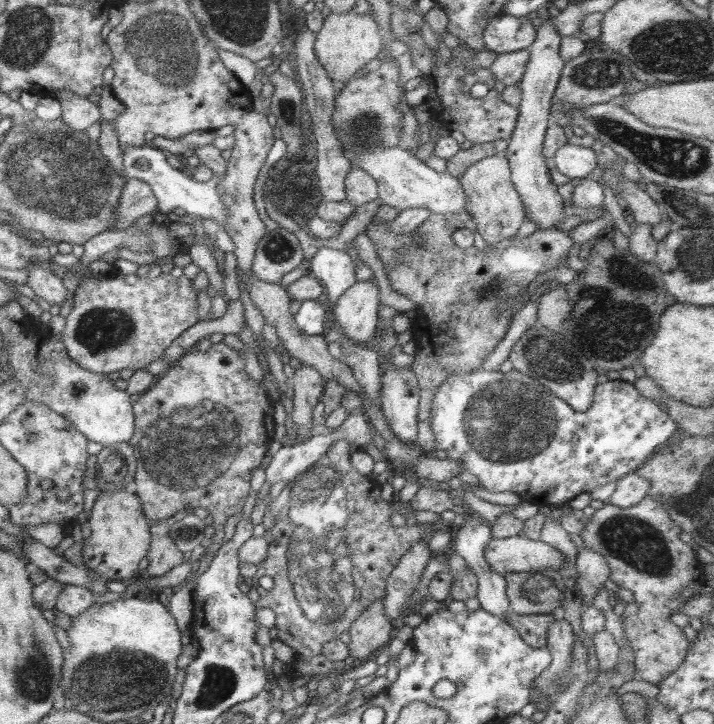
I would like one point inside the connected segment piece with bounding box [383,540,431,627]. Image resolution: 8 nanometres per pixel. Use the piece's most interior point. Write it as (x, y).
(401, 583)

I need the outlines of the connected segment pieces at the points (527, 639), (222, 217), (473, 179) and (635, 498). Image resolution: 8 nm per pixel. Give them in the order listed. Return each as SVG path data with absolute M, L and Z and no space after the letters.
M512 612L506 616L506 622L513 626L522 637L525 644L532 648L547 647L548 626L557 619L557 612L554 614L516 614Z
M150 144L130 148L126 153L123 153L126 175L130 180L137 179L150 186L157 199L157 210L162 215L169 216L175 209L181 209L185 214L214 220L221 230L230 219L230 212L217 192L218 178L213 175L209 182L197 182L190 176L186 176L182 170L172 168L165 155L164 152L155 149Z
M504 154L488 156L474 162L464 176L460 178L469 204L467 205L468 214L476 223L474 228L482 235L484 240L493 245L500 241L516 237L520 226L526 222L524 205L519 195L514 189L511 180L511 169Z
M635 472L630 473L617 480L616 489L607 502L620 508L628 508L638 504L644 497L648 497L650 488L649 480Z

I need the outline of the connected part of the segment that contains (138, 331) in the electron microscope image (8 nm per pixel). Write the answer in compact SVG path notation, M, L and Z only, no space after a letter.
M116 272L116 276L111 277L107 275L106 278L100 279L92 276L91 273L88 273L88 275L86 275L86 280L84 280L82 284L78 284L76 292L74 292L74 297L72 299L72 301L74 301L74 309L70 312L70 315L65 318L65 328L61 337L62 342L65 344L68 356L70 356L78 366L86 368L86 370L89 370L90 372L98 372L107 375L110 374L110 372L121 371L124 369L136 371L146 368L146 366L153 360L157 360L160 355L164 354L164 351L170 346L170 343L174 342L182 332L198 322L197 296L194 292L192 283L193 281L185 275L176 278L170 273L162 273L153 279L139 277L137 273L123 275L120 272Z

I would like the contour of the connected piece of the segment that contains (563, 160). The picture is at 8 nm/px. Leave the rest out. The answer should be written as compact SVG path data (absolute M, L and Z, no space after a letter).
M563 144L552 158L558 172L571 179L586 179L600 162L597 147Z

